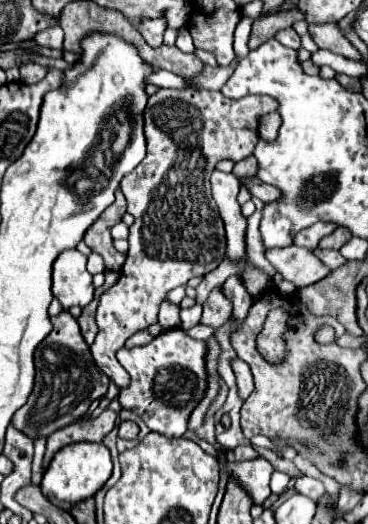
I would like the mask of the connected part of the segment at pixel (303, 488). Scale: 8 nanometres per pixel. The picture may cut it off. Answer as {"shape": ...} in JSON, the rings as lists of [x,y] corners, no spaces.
{"shape":[[[301,476],[301,478],[297,478],[295,480],[295,488],[297,488],[297,492],[299,494],[305,494],[307,498],[311,498],[311,500],[321,500],[323,496],[325,496],[325,486],[323,486],[323,482],[321,480],[317,480],[317,478],[309,478],[309,476]]]}

